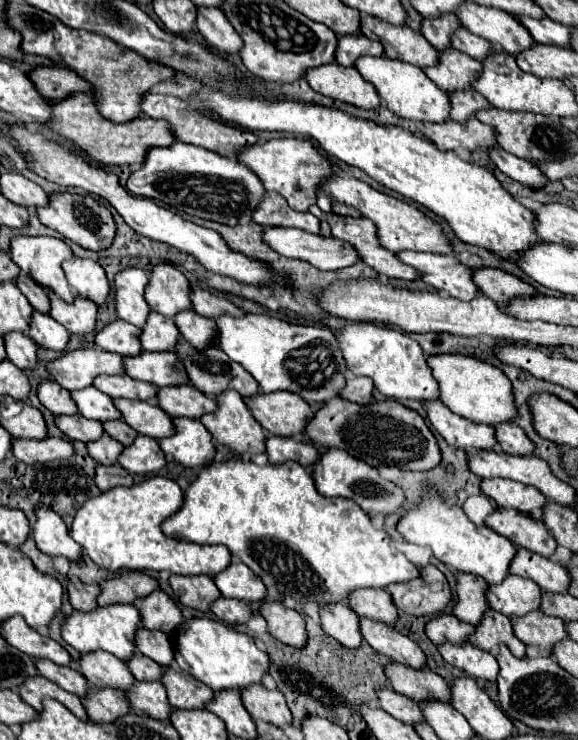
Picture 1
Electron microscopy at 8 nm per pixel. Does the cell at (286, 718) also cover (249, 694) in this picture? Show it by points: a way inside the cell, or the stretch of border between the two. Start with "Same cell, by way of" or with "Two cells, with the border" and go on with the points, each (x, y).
Same cell, by way of (287, 716)

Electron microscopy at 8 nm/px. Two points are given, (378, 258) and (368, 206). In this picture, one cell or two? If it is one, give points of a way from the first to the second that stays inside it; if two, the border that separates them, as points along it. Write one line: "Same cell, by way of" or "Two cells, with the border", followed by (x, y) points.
Two cells, with the border (361, 217), (372, 220), (375, 223), (379, 244), (383, 248), (395, 253)

